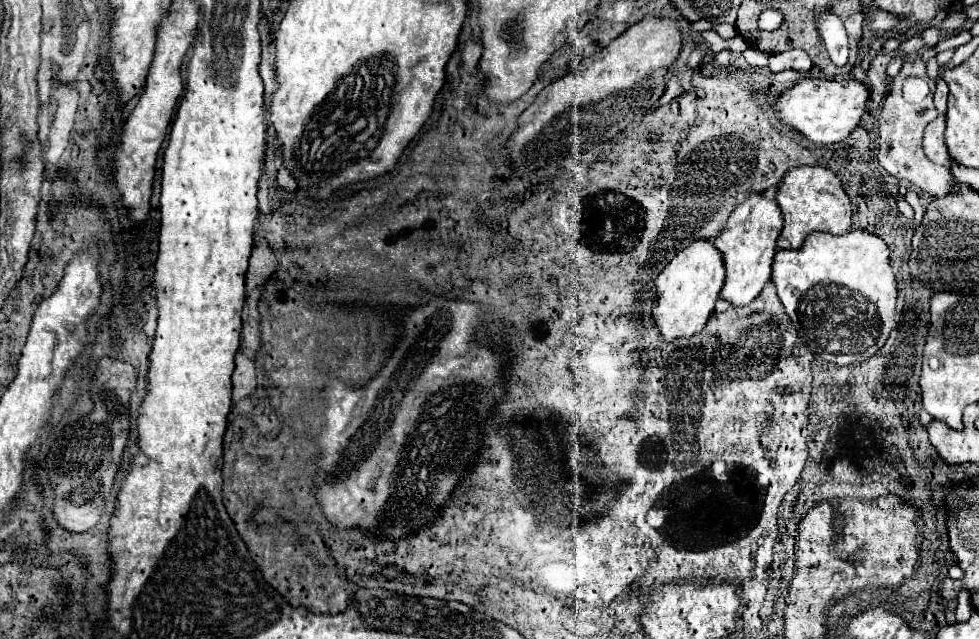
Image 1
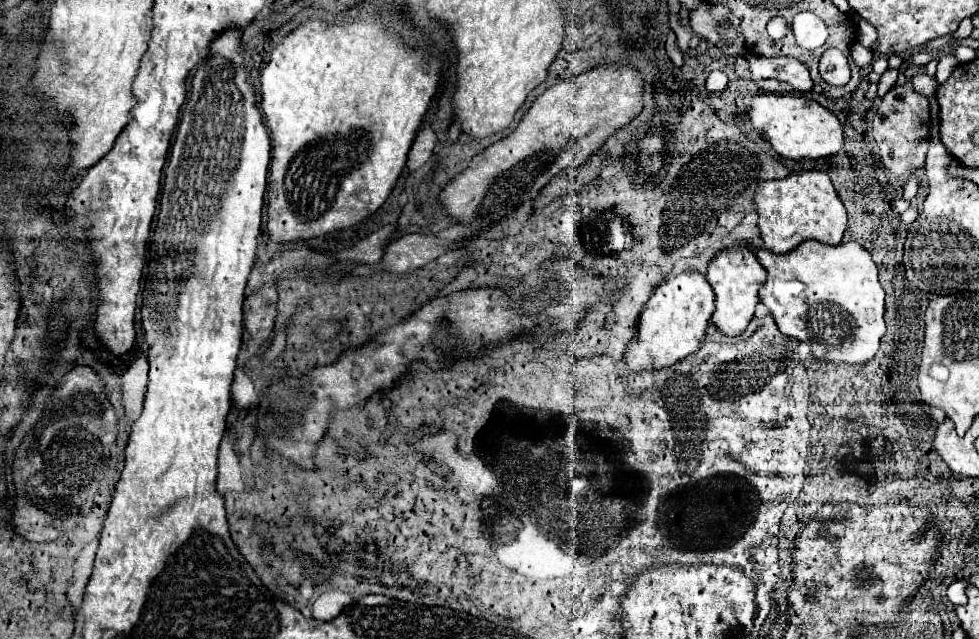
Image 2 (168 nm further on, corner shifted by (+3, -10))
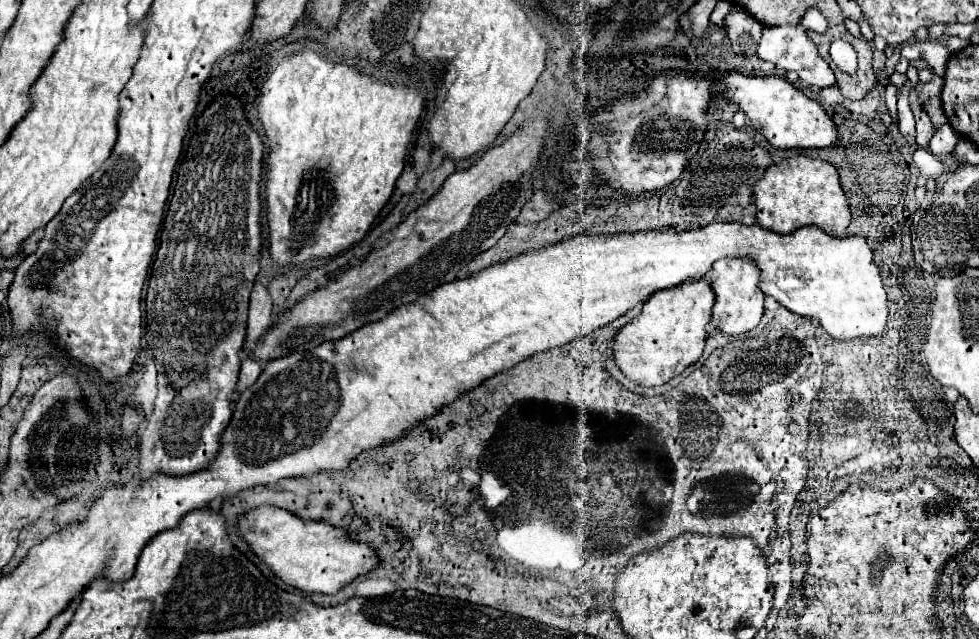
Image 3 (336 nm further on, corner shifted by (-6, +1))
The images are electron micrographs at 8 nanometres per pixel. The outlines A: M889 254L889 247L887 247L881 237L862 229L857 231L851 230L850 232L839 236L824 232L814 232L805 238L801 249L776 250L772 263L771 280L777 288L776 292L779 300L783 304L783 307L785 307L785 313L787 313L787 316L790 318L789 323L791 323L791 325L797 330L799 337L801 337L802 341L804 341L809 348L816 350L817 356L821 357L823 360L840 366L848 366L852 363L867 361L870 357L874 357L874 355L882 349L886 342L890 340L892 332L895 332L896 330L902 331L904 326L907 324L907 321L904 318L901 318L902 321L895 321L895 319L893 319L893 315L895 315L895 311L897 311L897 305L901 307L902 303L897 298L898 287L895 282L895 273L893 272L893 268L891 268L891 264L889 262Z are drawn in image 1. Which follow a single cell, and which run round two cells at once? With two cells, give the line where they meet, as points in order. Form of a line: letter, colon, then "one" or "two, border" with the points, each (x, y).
A: one

